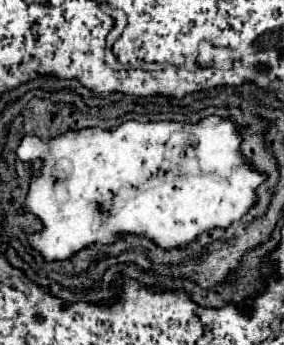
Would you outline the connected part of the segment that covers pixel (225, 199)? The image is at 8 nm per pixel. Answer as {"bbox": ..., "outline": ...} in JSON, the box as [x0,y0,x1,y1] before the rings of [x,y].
{"bbox":[16,117,266,261],"outline":[[[204,117],[198,123],[184,123],[184,121],[124,121],[122,125],[114,127],[114,129],[100,129],[100,127],[86,127],[82,131],[68,131],[66,135],[60,135],[56,139],[40,139],[36,135],[24,135],[20,145],[16,147],[16,157],[20,161],[32,163],[32,161],[42,161],[42,169],[40,171],[32,171],[30,173],[30,187],[26,193],[26,201],[22,211],[32,213],[34,217],[38,217],[42,221],[40,231],[28,235],[28,245],[44,259],[44,261],[66,261],[70,259],[74,253],[82,251],[84,247],[90,247],[94,243],[106,245],[112,241],[118,241],[122,235],[144,235],[146,239],[150,239],[154,245],[162,247],[164,251],[170,249],[184,249],[186,245],[194,243],[198,239],[198,235],[202,235],[204,231],[212,231],[212,229],[226,229],[230,227],[234,221],[238,221],[240,217],[244,217],[256,203],[258,203],[258,185],[266,181],[266,175],[260,171],[254,171],[250,167],[250,163],[246,163],[244,155],[240,153],[240,129],[236,127],[236,123],[232,123],[232,119],[228,117]]]}

